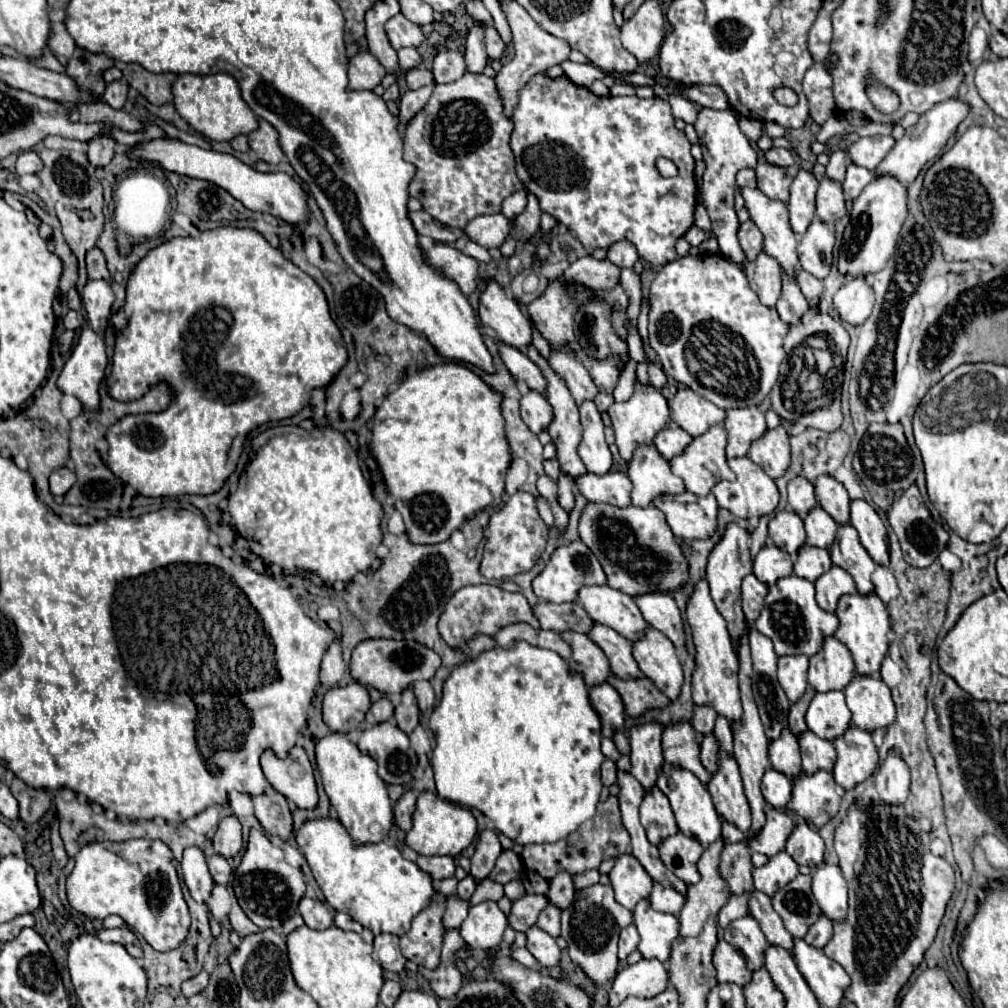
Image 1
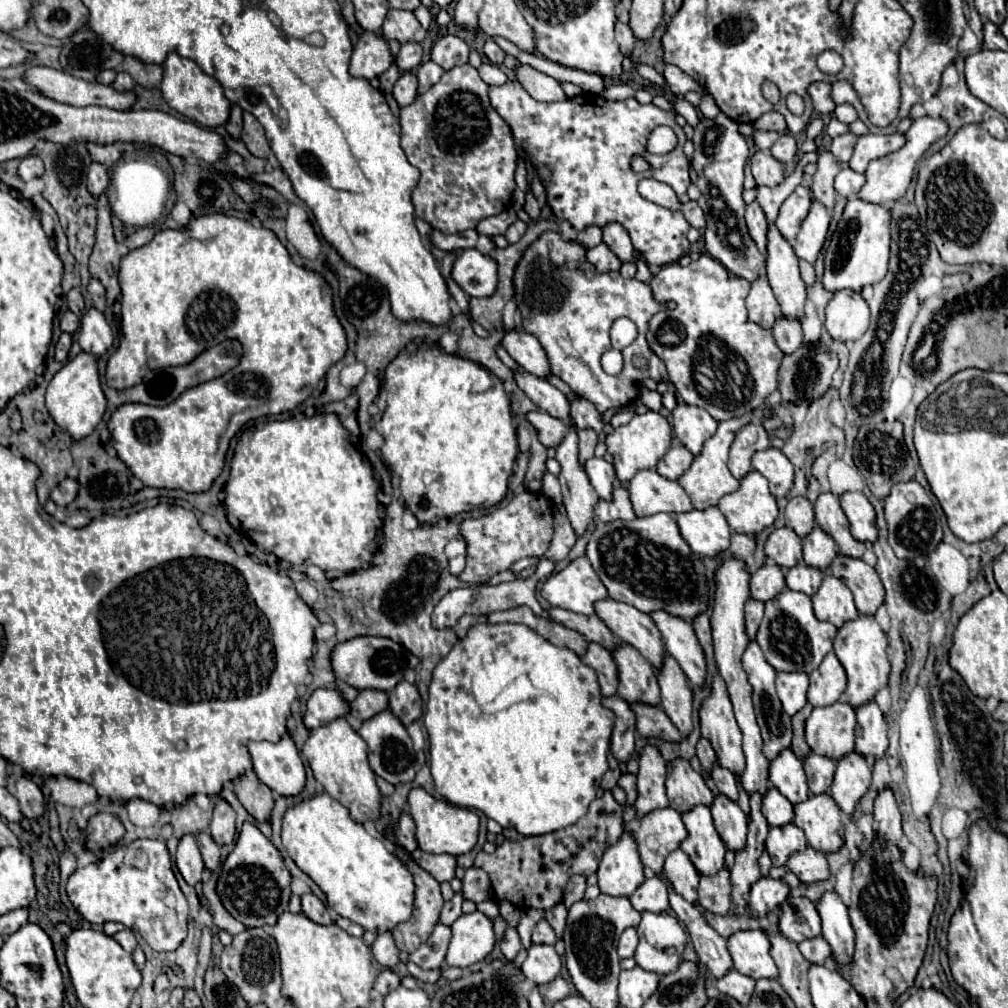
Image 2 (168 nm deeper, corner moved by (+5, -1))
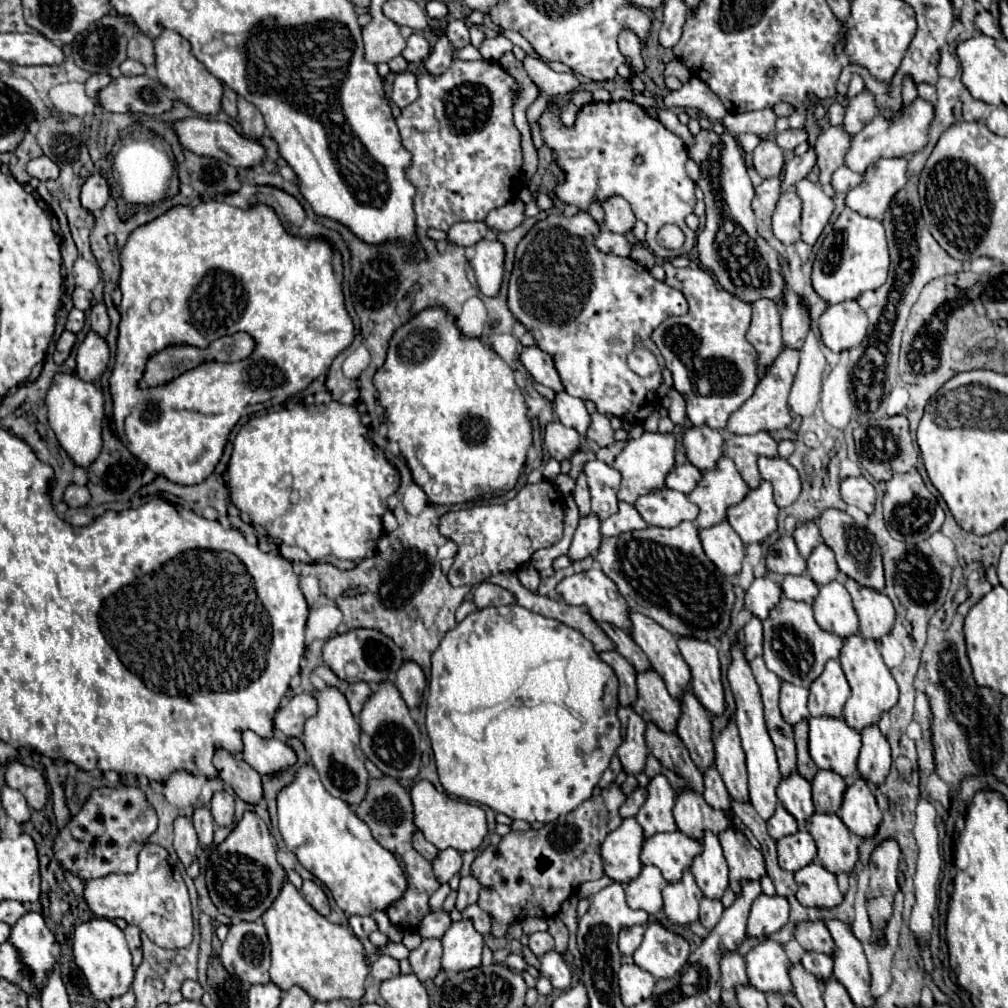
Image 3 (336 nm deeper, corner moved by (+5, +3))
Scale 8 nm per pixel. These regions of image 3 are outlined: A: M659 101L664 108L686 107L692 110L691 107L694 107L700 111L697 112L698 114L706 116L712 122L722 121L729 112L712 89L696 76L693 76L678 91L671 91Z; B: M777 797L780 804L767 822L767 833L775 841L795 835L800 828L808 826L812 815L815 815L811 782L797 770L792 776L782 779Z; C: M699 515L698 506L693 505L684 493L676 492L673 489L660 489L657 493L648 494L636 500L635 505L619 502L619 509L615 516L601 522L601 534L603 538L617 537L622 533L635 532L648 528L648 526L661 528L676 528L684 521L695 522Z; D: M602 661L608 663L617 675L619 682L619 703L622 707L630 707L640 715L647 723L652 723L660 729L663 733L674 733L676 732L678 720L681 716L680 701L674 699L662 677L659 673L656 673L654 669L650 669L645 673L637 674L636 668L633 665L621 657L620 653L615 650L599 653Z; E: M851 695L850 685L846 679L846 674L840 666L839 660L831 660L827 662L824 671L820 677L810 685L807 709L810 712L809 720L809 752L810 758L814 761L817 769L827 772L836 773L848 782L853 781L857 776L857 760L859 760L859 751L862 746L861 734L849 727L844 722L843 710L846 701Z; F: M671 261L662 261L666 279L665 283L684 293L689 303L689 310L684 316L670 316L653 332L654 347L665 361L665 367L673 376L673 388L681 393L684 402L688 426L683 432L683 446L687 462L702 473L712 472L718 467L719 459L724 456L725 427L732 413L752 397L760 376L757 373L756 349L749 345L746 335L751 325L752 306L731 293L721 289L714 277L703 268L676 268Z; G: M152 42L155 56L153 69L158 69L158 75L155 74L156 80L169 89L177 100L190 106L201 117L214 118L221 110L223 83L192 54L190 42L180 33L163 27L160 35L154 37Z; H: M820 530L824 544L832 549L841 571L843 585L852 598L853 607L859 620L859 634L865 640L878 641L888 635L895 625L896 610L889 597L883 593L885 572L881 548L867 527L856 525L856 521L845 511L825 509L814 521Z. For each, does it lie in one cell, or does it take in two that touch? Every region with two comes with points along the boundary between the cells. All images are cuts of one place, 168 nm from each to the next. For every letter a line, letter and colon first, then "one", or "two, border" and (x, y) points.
A: one
B: two, border (781, 803), (783, 808), (800, 827)
C: two, border (635, 505), (634, 507), (639, 515), (649, 525)
D: two, border (637, 674), (637, 695), (635, 701), (630, 705)
E: two, border (811, 717), (831, 716), (842, 718)
F: two, border (688, 425), (706, 426), (723, 431)
G: one
H: two, border (844, 578), (848, 577), (862, 587), (873, 588), (876, 591), (882, 592)

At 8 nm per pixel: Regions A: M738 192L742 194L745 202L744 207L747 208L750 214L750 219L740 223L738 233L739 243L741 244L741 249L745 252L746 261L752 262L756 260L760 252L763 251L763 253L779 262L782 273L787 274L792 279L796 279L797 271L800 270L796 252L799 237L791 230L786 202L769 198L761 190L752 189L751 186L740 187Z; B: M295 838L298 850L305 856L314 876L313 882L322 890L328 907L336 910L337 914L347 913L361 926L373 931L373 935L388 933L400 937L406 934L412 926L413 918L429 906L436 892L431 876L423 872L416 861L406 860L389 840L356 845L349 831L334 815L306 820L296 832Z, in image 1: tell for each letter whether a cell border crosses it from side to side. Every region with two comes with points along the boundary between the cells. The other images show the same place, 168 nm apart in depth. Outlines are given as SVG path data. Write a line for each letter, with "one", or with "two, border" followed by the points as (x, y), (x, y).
A: two, border (749, 219), (761, 232), (763, 237), (762, 250)
B: one

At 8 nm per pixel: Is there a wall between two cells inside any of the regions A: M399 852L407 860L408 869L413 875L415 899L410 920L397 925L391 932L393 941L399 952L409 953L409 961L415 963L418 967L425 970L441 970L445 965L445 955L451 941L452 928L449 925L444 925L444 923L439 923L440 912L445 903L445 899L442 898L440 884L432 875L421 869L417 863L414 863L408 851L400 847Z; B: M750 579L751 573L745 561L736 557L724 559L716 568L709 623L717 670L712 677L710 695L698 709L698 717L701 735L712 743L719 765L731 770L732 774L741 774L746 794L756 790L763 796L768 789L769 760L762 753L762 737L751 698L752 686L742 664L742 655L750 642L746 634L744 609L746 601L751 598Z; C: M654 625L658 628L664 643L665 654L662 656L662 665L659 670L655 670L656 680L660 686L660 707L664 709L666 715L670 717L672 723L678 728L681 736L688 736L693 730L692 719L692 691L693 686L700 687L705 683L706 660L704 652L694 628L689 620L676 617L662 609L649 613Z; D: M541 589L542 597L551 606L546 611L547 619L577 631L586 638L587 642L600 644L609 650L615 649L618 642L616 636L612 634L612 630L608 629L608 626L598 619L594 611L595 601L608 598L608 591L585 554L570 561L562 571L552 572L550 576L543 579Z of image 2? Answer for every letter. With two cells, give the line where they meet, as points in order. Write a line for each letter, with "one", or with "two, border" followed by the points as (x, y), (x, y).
A: two, border (438, 922), (433, 927), (427, 941), (409, 953)
B: two, border (717, 670), (724, 681), (734, 718), (742, 736), (744, 767), (741, 774)
C: two, border (666, 653), (676, 661), (691, 687)
D: two, border (551, 607), (559, 606), (582, 614), (595, 614)

